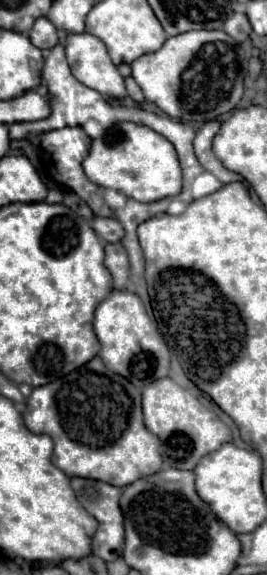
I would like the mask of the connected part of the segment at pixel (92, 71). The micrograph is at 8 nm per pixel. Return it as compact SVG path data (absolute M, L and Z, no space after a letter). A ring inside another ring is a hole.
M68 33L66 35L66 57L70 69L78 81L96 89L106 97L126 97L124 77L110 61L106 47L98 37L90 33Z

